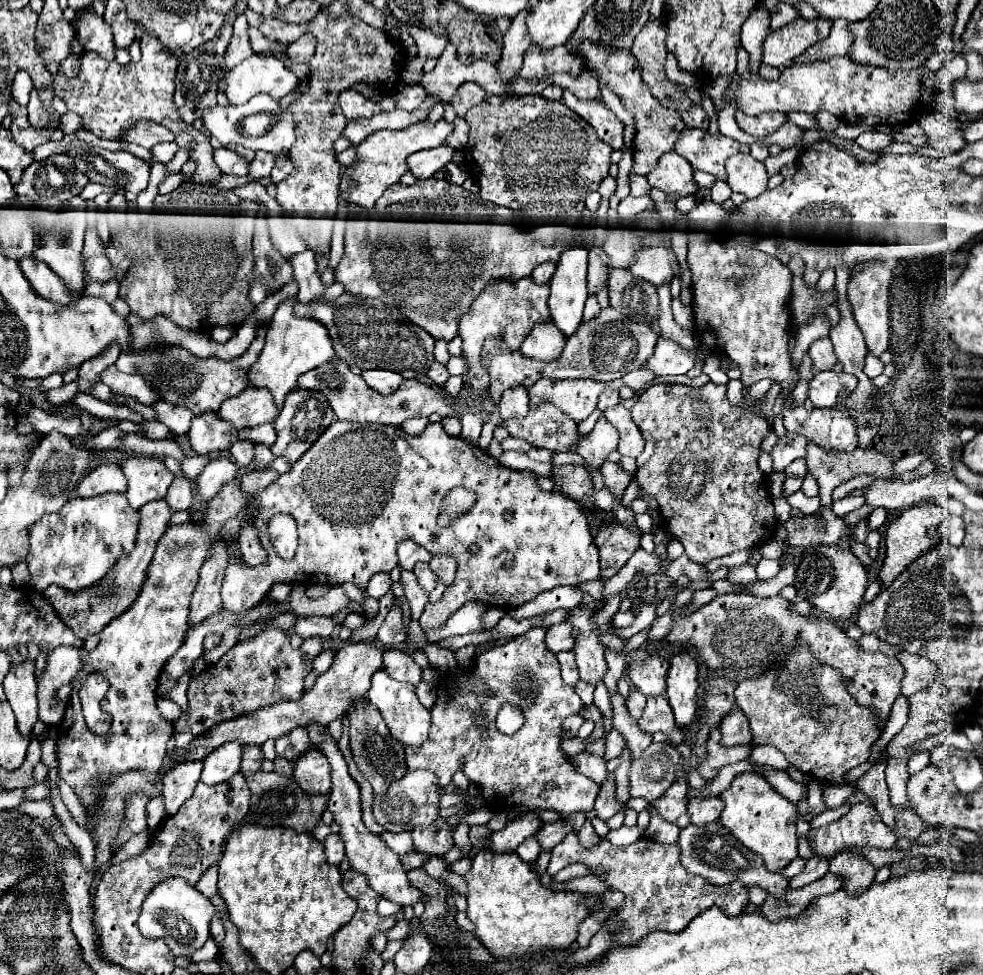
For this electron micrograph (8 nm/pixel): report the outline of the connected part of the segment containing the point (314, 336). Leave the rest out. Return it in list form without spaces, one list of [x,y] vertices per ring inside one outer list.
[[[293,299],[287,303],[281,303],[269,321],[267,327],[267,341],[263,347],[263,353],[259,355],[257,363],[247,373],[247,383],[259,389],[271,391],[277,409],[283,407],[283,401],[287,393],[297,389],[299,375],[319,367],[325,361],[331,361],[335,357],[335,351],[331,347],[331,339],[327,337],[327,329],[319,325],[315,319],[299,319],[293,315]]]

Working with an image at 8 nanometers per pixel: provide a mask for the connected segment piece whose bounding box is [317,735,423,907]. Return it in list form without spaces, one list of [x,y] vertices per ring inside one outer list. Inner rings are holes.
[[[325,735],[317,747],[329,761],[331,765],[331,775],[333,775],[333,789],[329,795],[329,811],[333,813],[333,821],[339,825],[339,835],[345,843],[345,851],[347,851],[347,859],[351,863],[353,869],[365,873],[365,877],[369,879],[371,889],[375,889],[383,899],[389,899],[401,907],[405,905],[413,905],[417,901],[423,901],[423,895],[413,889],[407,881],[407,873],[403,871],[399,857],[379,839],[379,835],[369,833],[367,827],[361,821],[361,797],[359,797],[359,785],[351,779],[349,771],[347,771],[347,763],[343,759],[343,753],[339,751],[337,743],[331,739],[331,735]]]

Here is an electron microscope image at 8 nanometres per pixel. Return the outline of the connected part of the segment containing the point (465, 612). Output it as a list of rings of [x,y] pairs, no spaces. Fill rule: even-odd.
[[[467,601],[461,609],[457,609],[449,621],[445,623],[443,629],[431,629],[425,631],[429,641],[441,641],[447,637],[455,637],[455,635],[467,635],[473,631],[483,631],[481,619],[487,611],[487,605],[479,603],[479,601]]]

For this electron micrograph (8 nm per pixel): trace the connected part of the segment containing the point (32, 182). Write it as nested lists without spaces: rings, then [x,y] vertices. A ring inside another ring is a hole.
[[[51,157],[43,161],[33,161],[19,185],[15,185],[17,195],[29,197],[35,207],[43,209],[61,209],[65,201],[79,195],[89,183],[89,177],[83,177],[73,165],[55,165]]]

